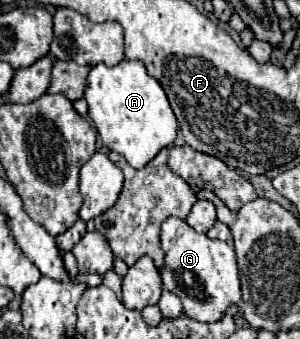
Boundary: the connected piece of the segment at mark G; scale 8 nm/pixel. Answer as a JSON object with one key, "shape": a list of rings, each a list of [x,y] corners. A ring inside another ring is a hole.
{"shape":[[[169,216],[161,222],[161,248],[165,252],[165,262],[159,268],[163,290],[179,296],[185,314],[199,322],[215,322],[225,314],[229,304],[241,300],[239,270],[235,260],[235,250],[231,244],[221,240],[211,240],[205,234],[195,232],[185,220]]]}

